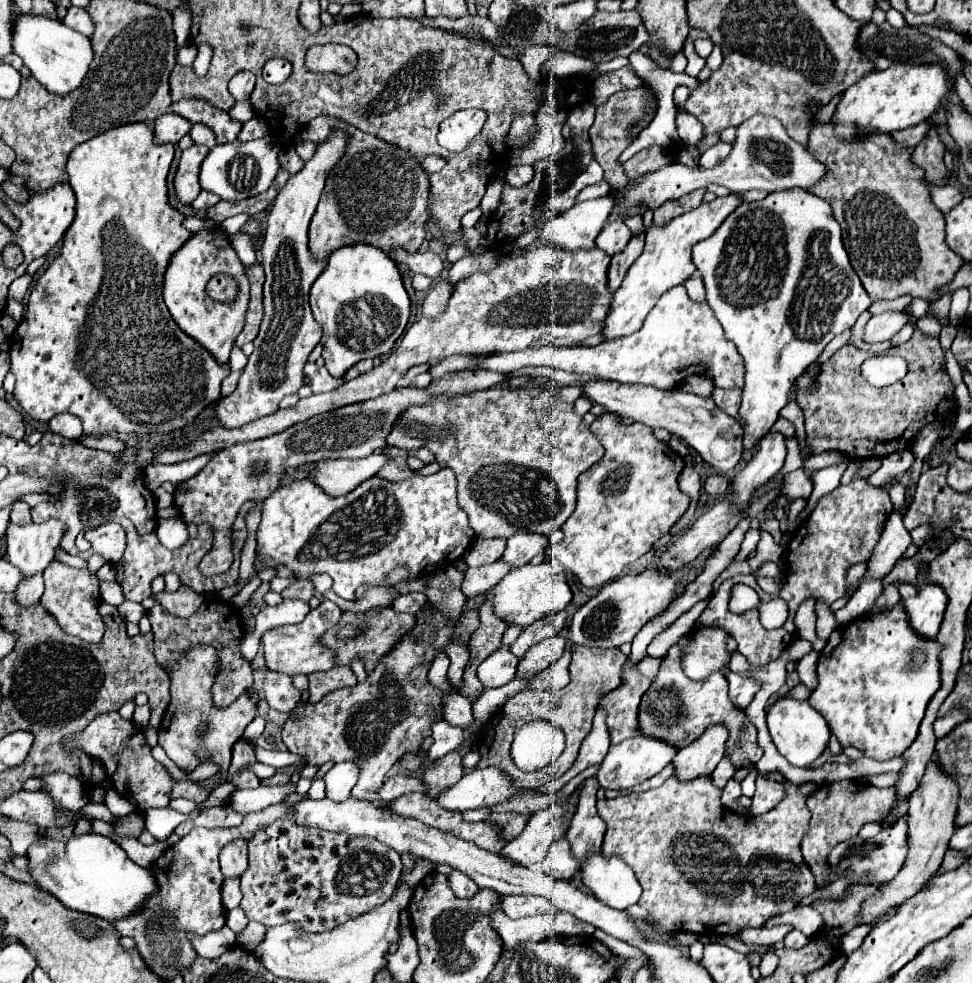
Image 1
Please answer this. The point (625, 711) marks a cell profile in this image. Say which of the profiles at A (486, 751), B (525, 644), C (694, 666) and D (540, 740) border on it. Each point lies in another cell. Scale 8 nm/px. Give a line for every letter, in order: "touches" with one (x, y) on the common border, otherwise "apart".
A: touches (606, 692)
B: apart
C: apart
D: apart

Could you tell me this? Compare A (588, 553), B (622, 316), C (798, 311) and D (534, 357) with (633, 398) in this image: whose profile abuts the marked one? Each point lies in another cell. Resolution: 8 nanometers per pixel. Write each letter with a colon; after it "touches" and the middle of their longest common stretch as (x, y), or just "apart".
A: touches (644, 424)
B: apart
C: touches (742, 436)
D: touches (642, 384)

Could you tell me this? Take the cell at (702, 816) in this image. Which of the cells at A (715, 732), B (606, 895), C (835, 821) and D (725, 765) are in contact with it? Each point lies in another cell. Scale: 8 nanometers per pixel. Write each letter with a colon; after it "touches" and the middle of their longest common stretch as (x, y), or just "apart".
A: touches (692, 779)
B: touches (630, 868)
C: touches (801, 842)
D: touches (714, 783)

